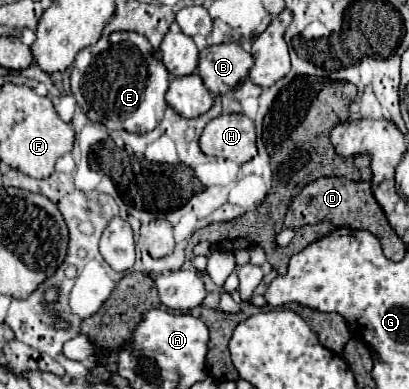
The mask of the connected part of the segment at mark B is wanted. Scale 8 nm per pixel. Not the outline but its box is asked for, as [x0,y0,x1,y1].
[197,42,253,94]

